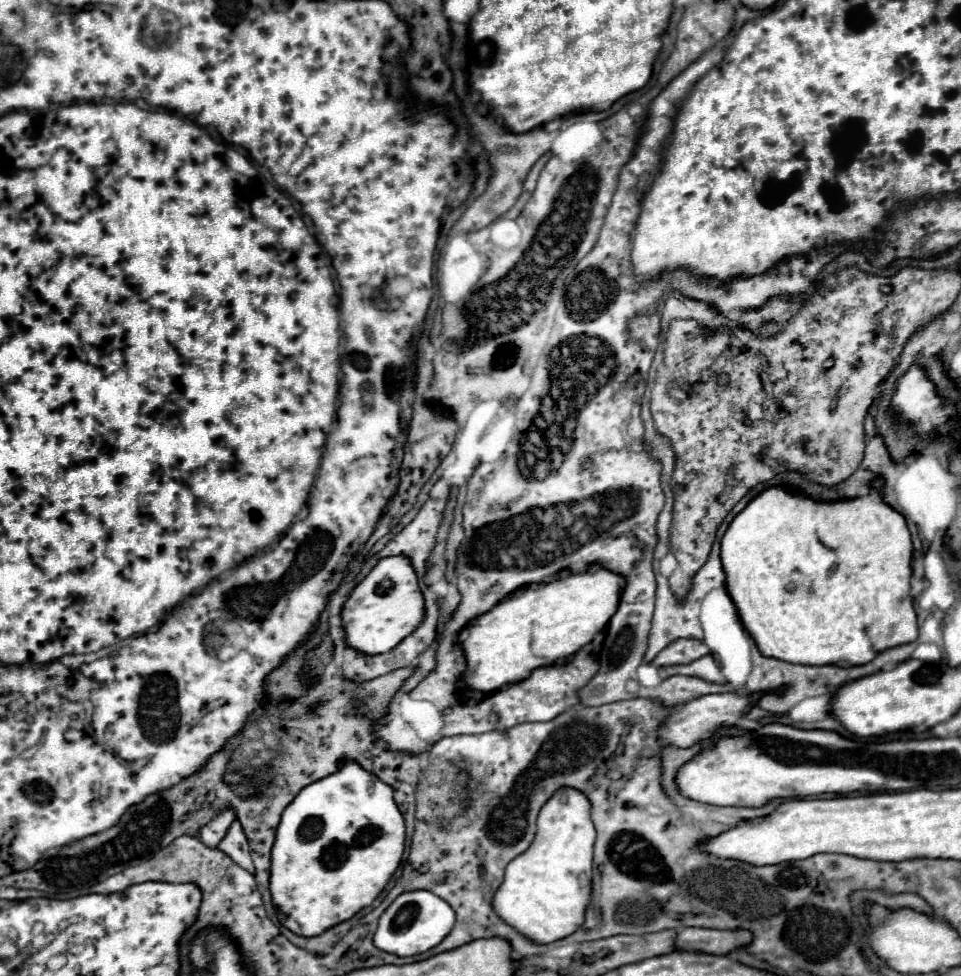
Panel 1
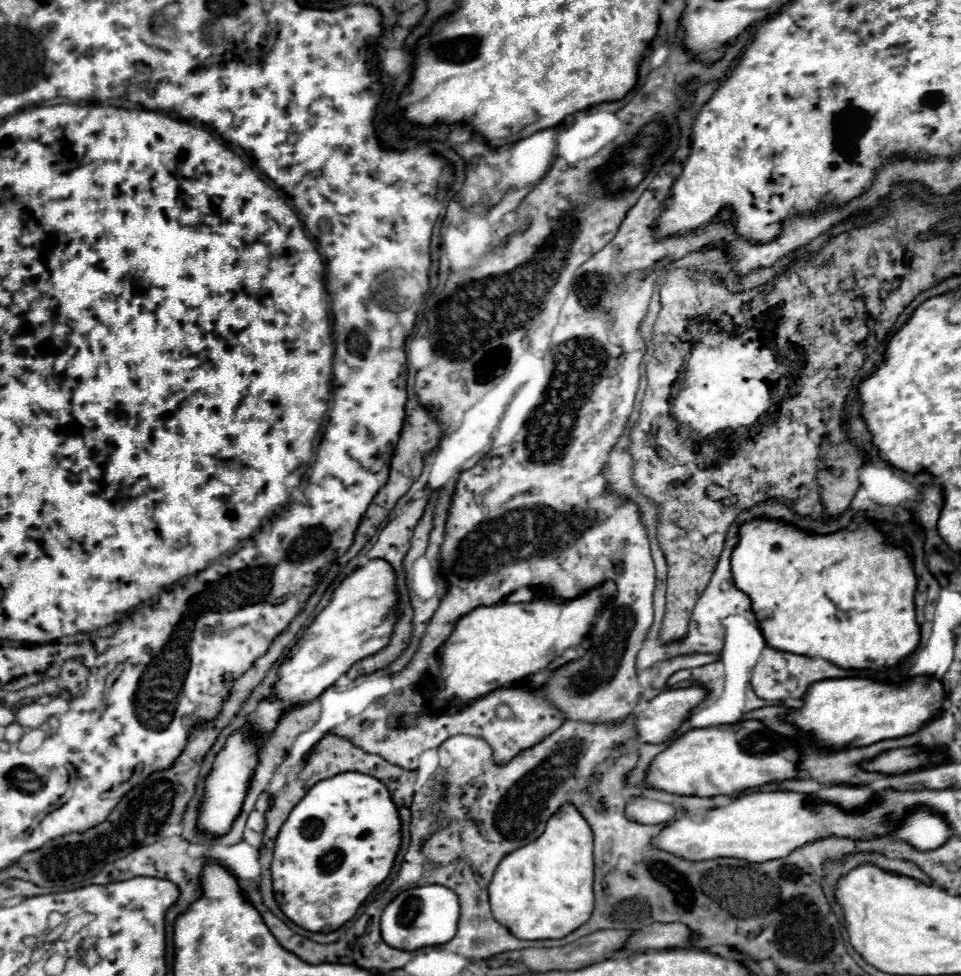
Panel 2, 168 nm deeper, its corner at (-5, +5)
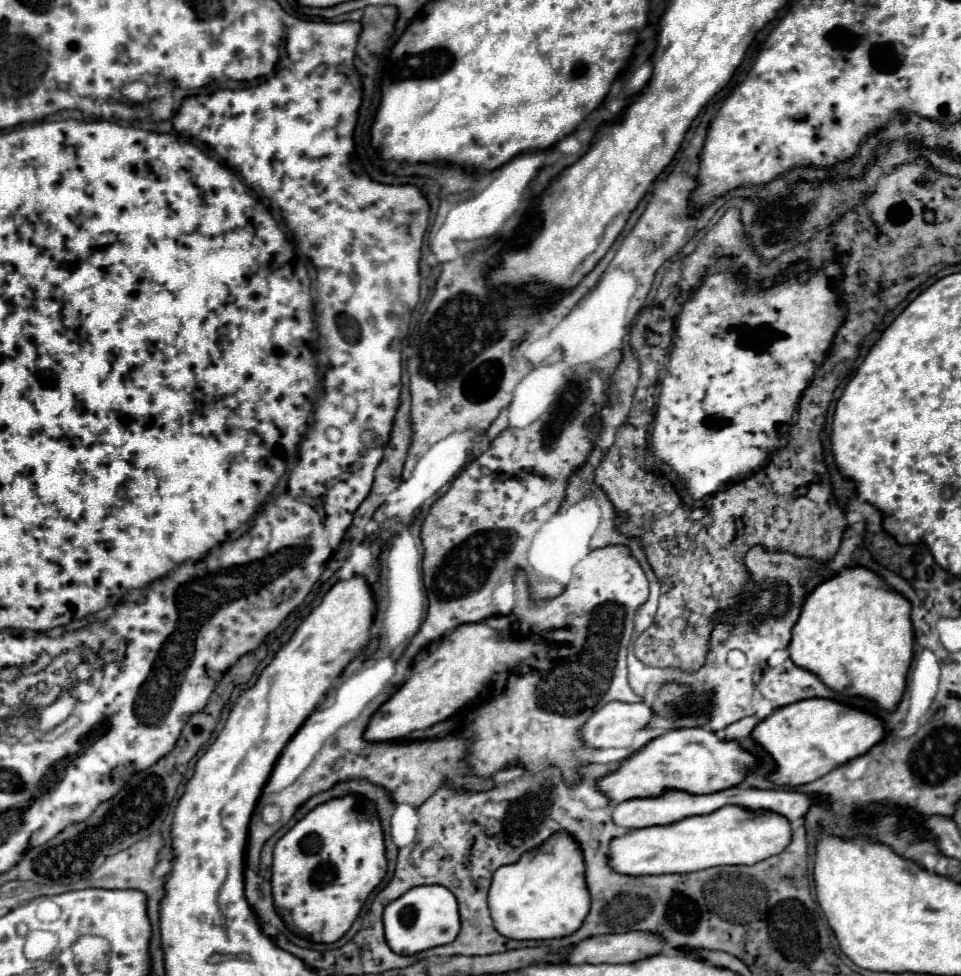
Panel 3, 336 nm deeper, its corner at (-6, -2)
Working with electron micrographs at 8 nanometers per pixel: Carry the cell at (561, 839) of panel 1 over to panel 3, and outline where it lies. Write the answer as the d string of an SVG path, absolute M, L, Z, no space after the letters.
M557 831L535 851L523 853L517 863L499 867L491 881L489 907L491 901L495 929L507 939L541 941L575 933L589 913L589 889L579 841L567 831Z

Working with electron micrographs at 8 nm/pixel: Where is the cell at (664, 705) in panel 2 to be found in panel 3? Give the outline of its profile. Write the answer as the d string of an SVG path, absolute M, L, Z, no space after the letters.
M607 703L583 727L581 735L589 747L631 747L637 731L645 729L653 717L653 709L645 703Z

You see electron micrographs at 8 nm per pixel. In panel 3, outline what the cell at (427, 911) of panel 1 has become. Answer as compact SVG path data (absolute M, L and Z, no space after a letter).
M443 885L413 887L399 899L391 901L383 911L385 939L391 951L399 955L415 955L431 947L453 943L459 935L459 911L455 895Z

